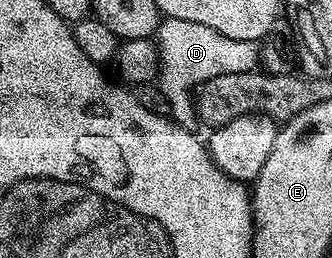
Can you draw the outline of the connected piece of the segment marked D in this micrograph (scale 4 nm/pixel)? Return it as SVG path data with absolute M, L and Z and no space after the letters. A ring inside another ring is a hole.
M165 17L155 34L157 59L159 62L159 88L167 102L172 120L185 129L198 124L193 106L193 95L197 86L215 75L251 73L258 68L261 51L258 42L247 39L227 39L203 23L191 23L187 19ZM173 112L173 113L172 113Z

